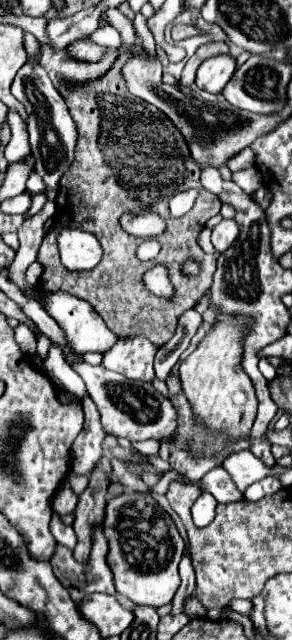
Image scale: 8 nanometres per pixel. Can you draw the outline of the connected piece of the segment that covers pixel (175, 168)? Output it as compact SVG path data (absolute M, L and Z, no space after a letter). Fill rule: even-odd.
M118 56L112 68L96 80L82 84L60 80L58 90L76 122L78 142L74 162L60 180L54 214L56 228L44 236L44 244L38 252L38 260L44 266L40 290L72 292L74 296L90 302L116 336L144 334L150 342L162 346L174 334L178 314L186 310L186 302L198 302L212 282L216 256L202 252L196 238L204 224L220 212L222 202L214 194L202 190L198 204L194 204L188 214L182 218L170 216L168 200L176 192L202 186L200 168L192 160L180 130L168 120L168 116L152 104L136 96L132 98L126 90L120 76L120 58L124 56ZM126 212L156 212L164 218L166 230L156 236L162 250L154 260L138 260L136 248L144 242L144 238L128 236L128 232L120 228L120 216ZM64 228L88 230L100 240L104 256L96 268L86 272L70 272L64 268L56 240L58 232ZM188 256L196 256L196 260L200 260L200 276L184 276L184 272L180 272ZM156 263L164 264L169 270L170 280L176 288L176 296L172 300L152 296L142 284L142 272Z

